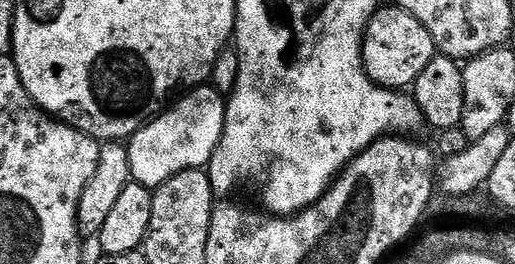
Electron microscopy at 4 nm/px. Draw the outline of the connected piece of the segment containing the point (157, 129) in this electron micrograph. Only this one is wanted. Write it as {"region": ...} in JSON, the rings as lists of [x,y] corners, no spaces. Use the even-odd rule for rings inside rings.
{"region":[[[202,84],[190,89],[184,97],[174,101],[168,109],[145,123],[140,130],[136,130],[127,142],[132,181],[156,188],[179,172],[208,167],[223,136],[226,105],[226,99],[220,90],[212,85]]]}

